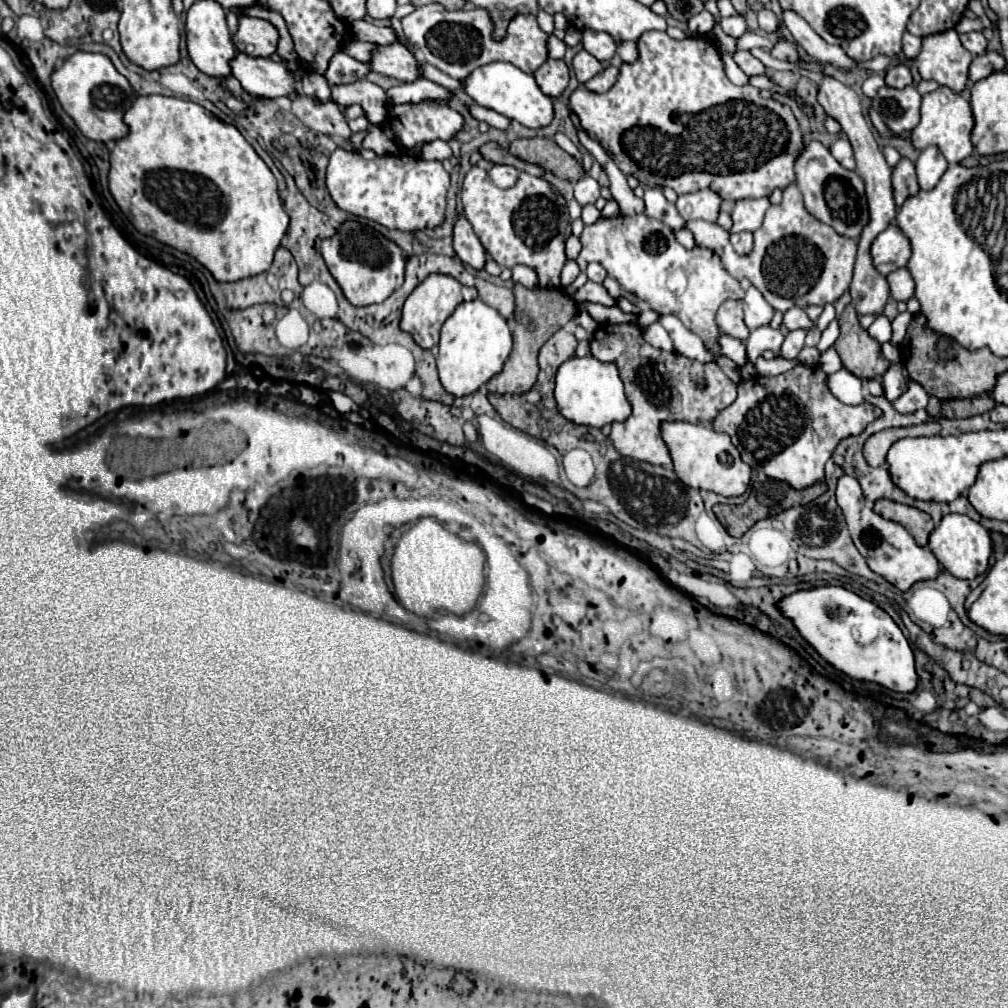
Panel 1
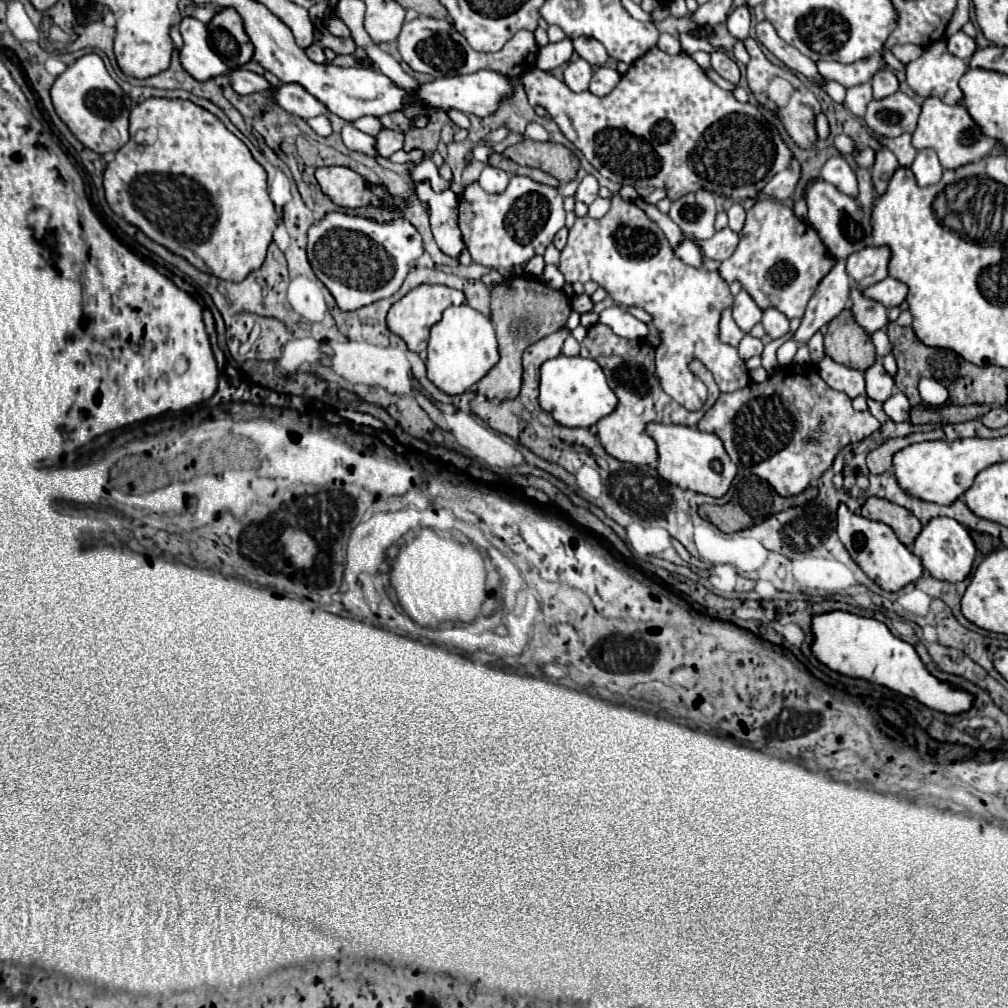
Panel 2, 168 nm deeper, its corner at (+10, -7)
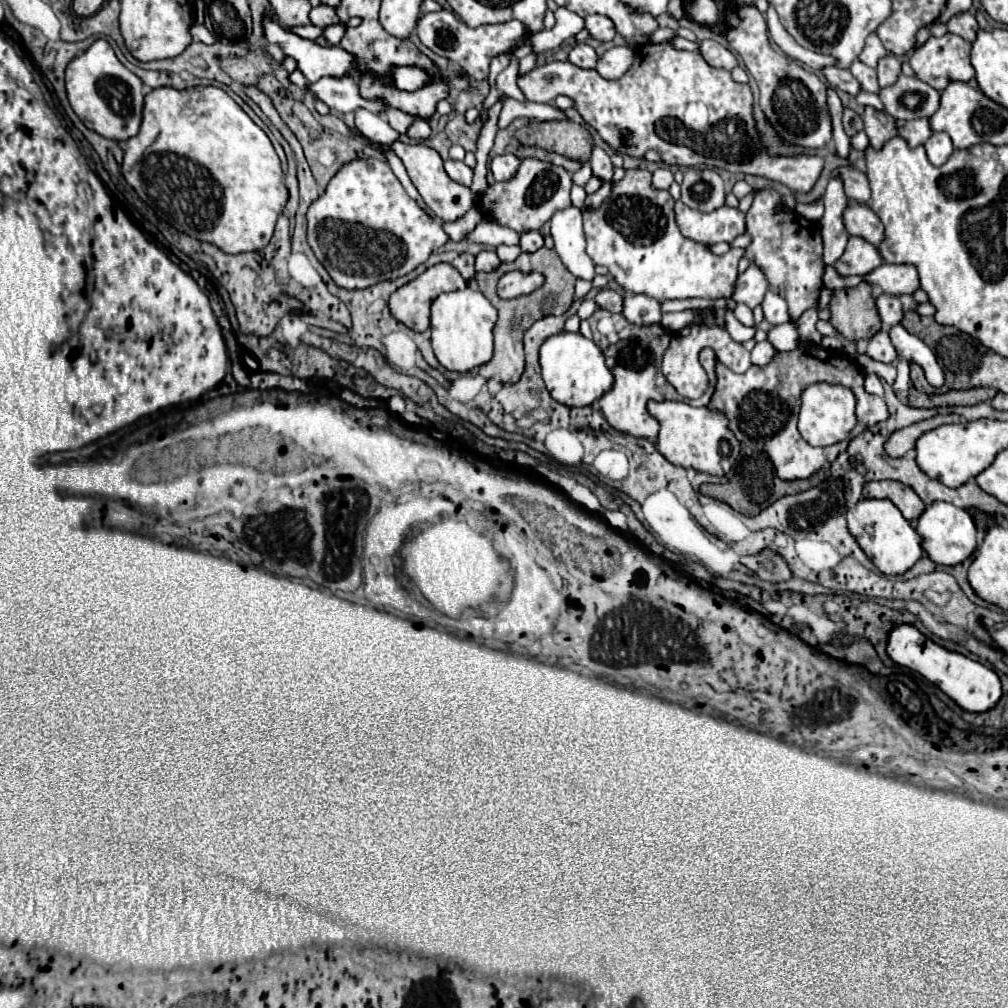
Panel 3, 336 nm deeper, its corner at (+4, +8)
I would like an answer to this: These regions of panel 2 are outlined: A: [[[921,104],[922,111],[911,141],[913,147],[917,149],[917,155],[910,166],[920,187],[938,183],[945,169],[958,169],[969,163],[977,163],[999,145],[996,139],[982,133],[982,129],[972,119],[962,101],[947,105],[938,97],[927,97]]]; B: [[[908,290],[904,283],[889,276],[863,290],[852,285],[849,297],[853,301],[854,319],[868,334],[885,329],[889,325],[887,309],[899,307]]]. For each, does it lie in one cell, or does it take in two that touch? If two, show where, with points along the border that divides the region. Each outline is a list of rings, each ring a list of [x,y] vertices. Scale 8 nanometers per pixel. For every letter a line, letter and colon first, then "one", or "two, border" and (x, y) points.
A: two, border (917, 150), (927, 147), (931, 148), (937, 155), (944, 170)
B: two, border (862, 290), (861, 292), (865, 296), (881, 302), (887, 308)

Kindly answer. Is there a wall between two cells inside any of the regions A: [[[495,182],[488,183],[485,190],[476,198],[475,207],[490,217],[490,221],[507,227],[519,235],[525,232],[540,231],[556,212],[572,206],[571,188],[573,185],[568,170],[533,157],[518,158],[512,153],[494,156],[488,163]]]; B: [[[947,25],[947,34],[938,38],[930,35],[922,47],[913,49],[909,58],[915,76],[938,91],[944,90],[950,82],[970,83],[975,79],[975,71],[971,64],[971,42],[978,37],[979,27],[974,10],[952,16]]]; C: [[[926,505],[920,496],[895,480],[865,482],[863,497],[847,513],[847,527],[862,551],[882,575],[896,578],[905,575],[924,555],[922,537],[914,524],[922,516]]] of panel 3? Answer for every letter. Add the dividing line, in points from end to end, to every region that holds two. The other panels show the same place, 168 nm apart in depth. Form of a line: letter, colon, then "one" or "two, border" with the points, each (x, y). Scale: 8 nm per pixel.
A: two, border (521, 159), (512, 177), (495, 181)
B: two, border (948, 32), (955, 33), (970, 42)
C: two, border (862, 498), (887, 499), (913, 524)

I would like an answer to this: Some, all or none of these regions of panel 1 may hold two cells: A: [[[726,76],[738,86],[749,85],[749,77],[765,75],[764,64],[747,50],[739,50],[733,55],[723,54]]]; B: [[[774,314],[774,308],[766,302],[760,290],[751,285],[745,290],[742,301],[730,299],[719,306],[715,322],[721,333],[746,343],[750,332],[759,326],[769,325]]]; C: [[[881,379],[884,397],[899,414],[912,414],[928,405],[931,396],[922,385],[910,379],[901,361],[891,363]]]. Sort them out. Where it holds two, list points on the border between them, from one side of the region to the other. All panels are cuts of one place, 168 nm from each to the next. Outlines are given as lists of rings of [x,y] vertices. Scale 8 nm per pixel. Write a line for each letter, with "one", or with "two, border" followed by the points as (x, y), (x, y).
A: two, border (732, 55), (731, 57), (734, 62), (748, 77)
B: two, border (741, 301), (743, 322), (751, 330)
C: two, border (911, 379), (907, 383), (907, 388), (892, 402)

